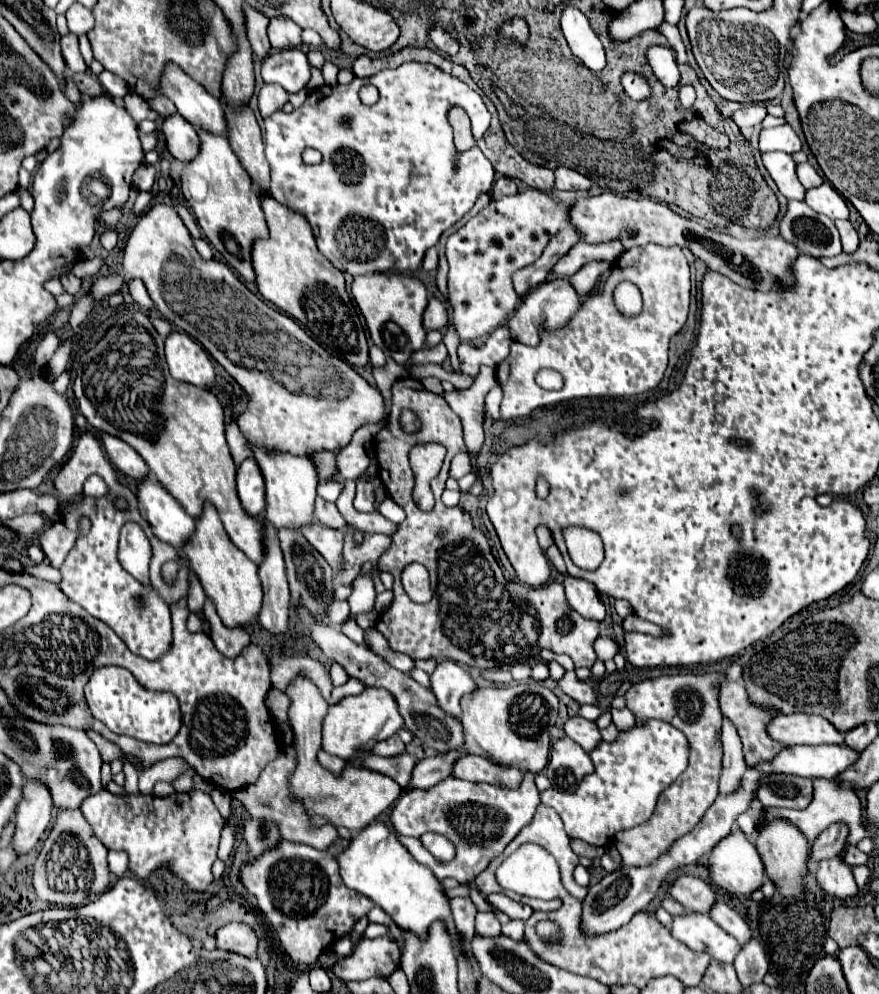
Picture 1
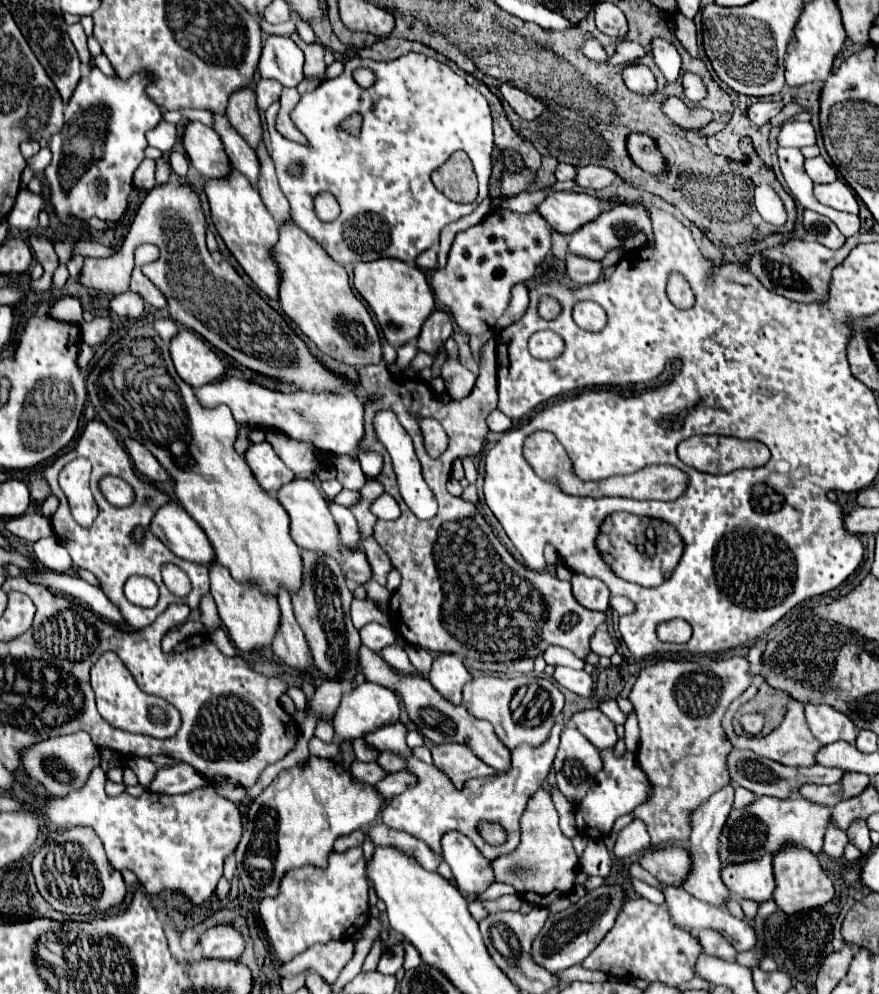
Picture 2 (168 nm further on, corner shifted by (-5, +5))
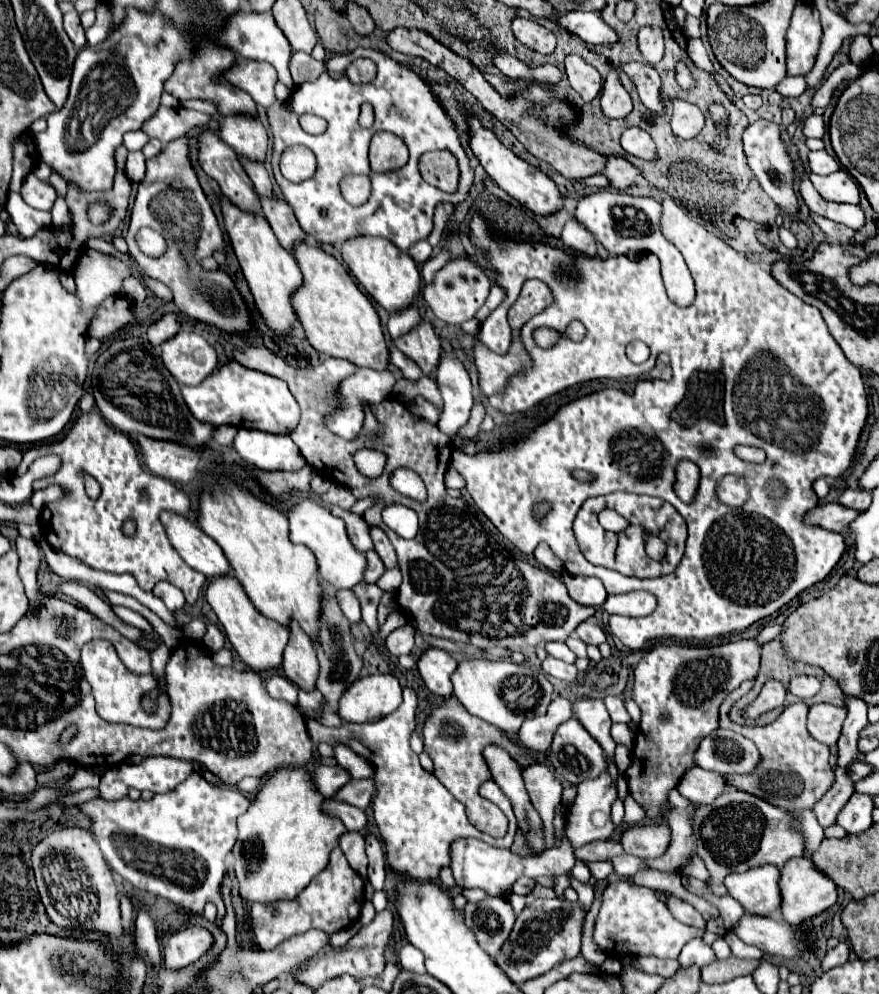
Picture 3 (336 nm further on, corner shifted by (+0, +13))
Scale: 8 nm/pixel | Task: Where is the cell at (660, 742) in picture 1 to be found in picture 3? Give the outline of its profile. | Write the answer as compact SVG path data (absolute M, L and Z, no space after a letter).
M601 773L597 779L587 779L581 785L577 785L577 797L571 803L567 812L565 835L573 849L583 847L595 839L609 839L615 831L615 825L611 821L611 805L617 797L617 787L609 773Z

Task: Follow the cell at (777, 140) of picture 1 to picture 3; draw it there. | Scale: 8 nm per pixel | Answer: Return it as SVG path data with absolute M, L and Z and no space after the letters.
M809 115L803 121L803 133L805 133L805 137L823 139L823 135L825 135L825 121L823 121L823 117L821 115Z

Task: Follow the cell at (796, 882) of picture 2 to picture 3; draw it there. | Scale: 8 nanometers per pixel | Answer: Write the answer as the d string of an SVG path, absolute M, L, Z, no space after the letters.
M797 857L797 859L785 863L785 867L781 869L781 883L779 885L781 885L781 895L783 895L781 913L783 913L785 921L791 925L801 925L803 921L823 913L825 909L829 909L837 901L837 885L829 877L825 877L805 857Z

